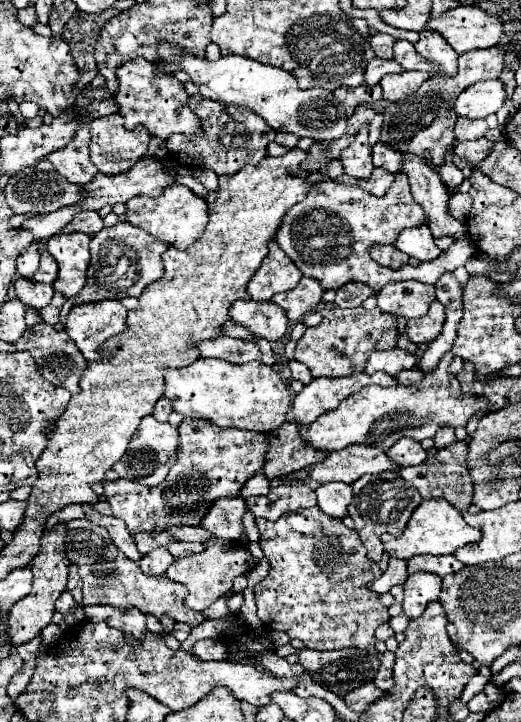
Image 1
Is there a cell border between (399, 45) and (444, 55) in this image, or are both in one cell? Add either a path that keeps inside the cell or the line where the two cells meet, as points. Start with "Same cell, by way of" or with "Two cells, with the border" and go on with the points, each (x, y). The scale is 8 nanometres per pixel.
Two cells, with the border (414, 45), (416, 52), (421, 57), (424, 57), (426, 60), (429, 60), (434, 64), (437, 64), (437, 73)

